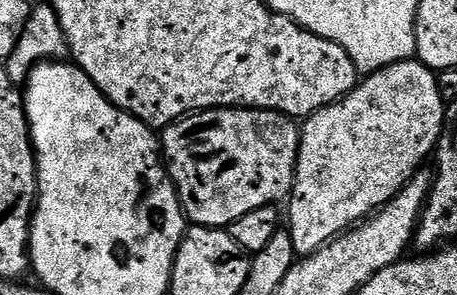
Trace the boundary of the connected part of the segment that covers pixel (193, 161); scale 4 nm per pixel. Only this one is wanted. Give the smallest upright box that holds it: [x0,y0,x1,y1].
[160,107,300,229]

